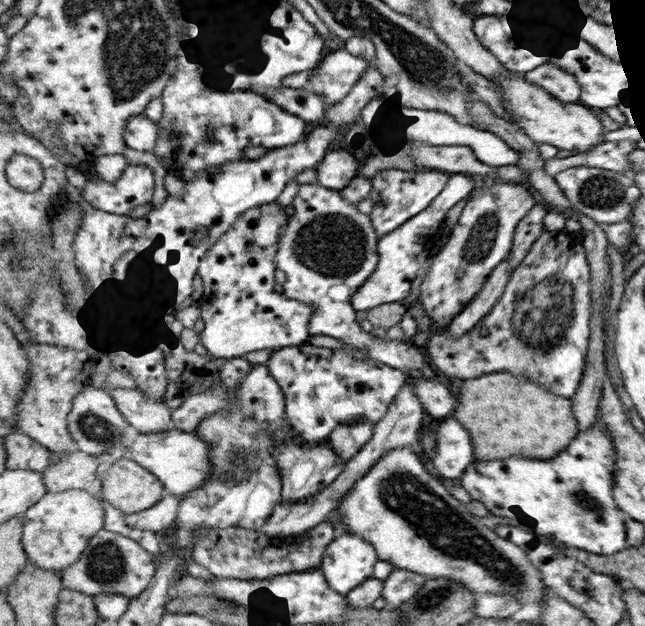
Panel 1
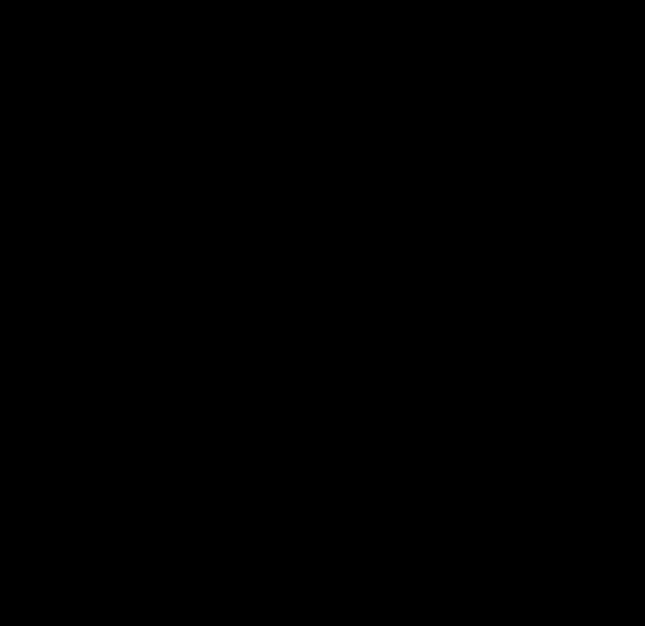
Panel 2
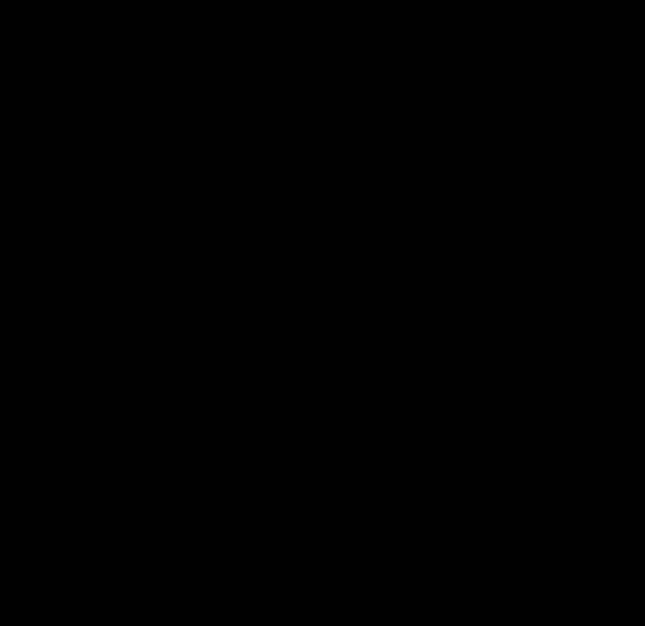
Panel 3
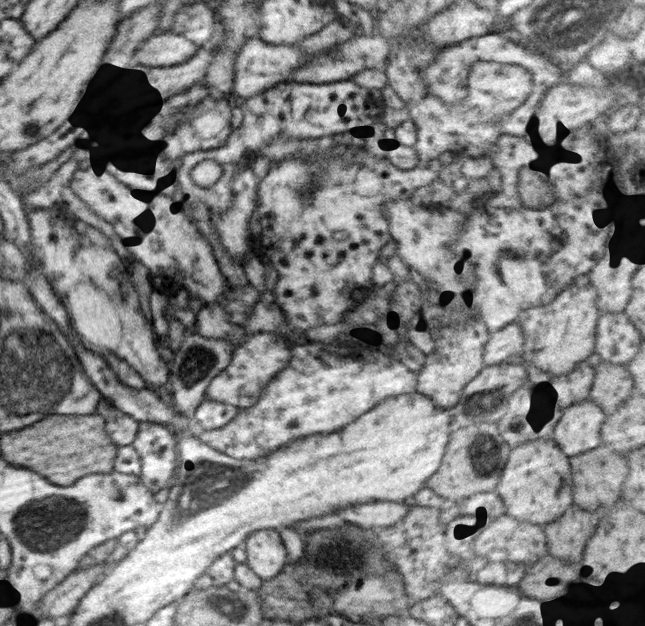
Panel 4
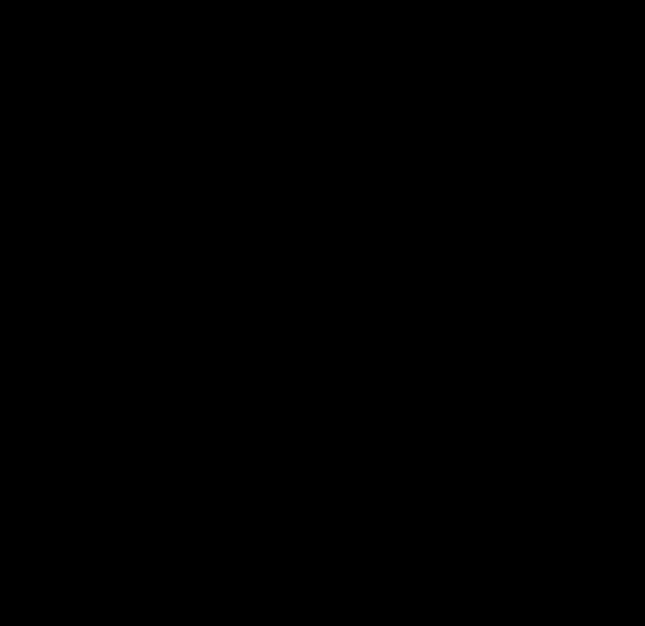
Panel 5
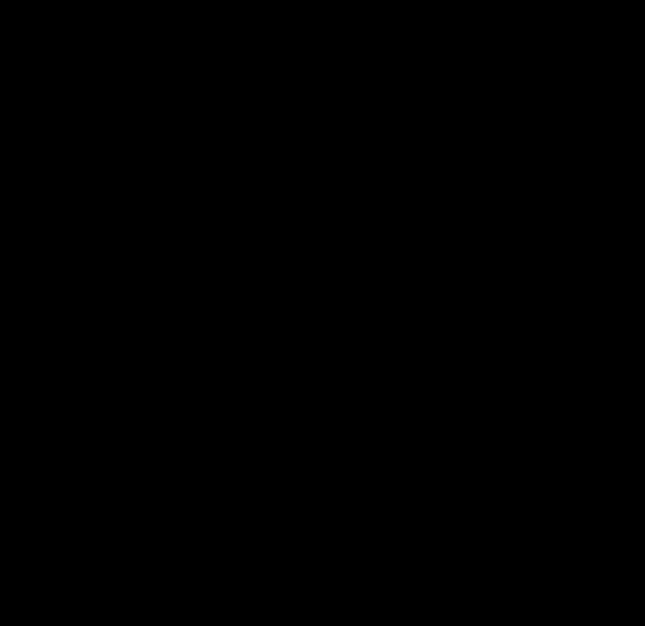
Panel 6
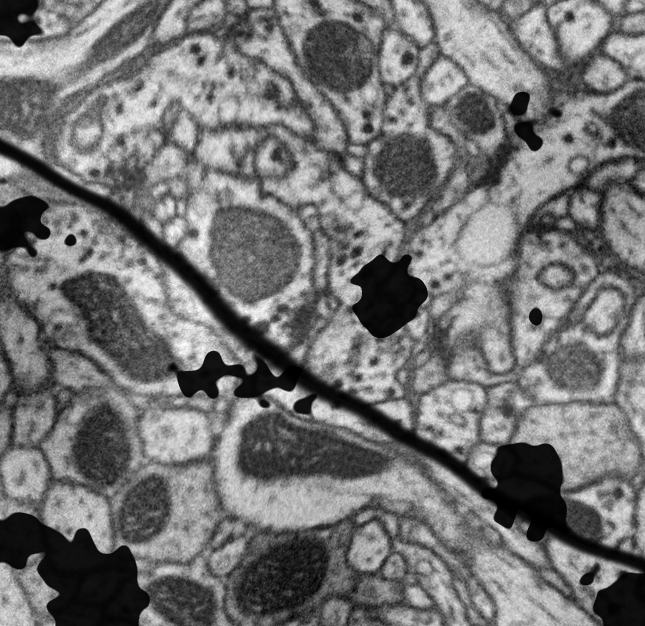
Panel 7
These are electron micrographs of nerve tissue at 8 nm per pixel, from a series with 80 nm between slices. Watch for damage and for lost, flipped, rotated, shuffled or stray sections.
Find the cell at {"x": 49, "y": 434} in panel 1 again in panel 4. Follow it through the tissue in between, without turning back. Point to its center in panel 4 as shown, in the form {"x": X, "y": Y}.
{"x": 557, "y": 338}

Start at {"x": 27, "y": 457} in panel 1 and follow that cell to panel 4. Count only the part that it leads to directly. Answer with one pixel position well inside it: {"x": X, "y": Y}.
{"x": 566, "y": 389}

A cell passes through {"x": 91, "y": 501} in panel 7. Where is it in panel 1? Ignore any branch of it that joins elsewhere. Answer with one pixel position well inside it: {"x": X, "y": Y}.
{"x": 60, "y": 524}

